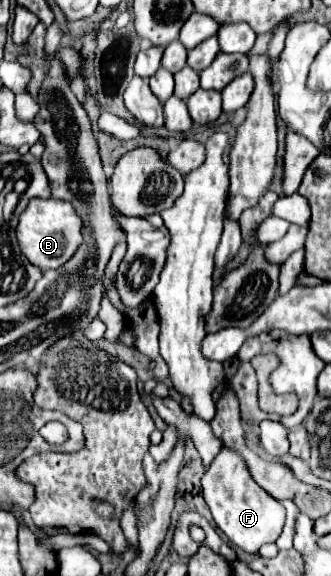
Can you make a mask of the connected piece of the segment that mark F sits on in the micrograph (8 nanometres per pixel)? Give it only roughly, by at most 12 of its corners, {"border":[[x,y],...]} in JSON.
{"border":[[236,450],[202,478],[206,504],[234,546],[276,542],[284,506]]}

